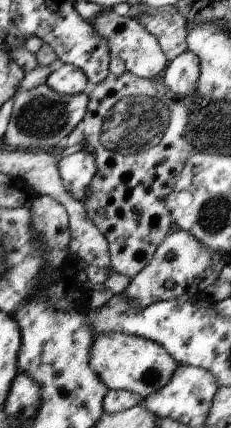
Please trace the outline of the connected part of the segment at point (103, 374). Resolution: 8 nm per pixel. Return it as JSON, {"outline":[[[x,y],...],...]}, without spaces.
{"outline":[[[105,332],[93,338],[89,348],[89,368],[99,376],[103,386],[109,390],[127,390],[131,394],[139,394],[143,400],[163,388],[177,366],[179,364],[157,342],[123,332]]]}

